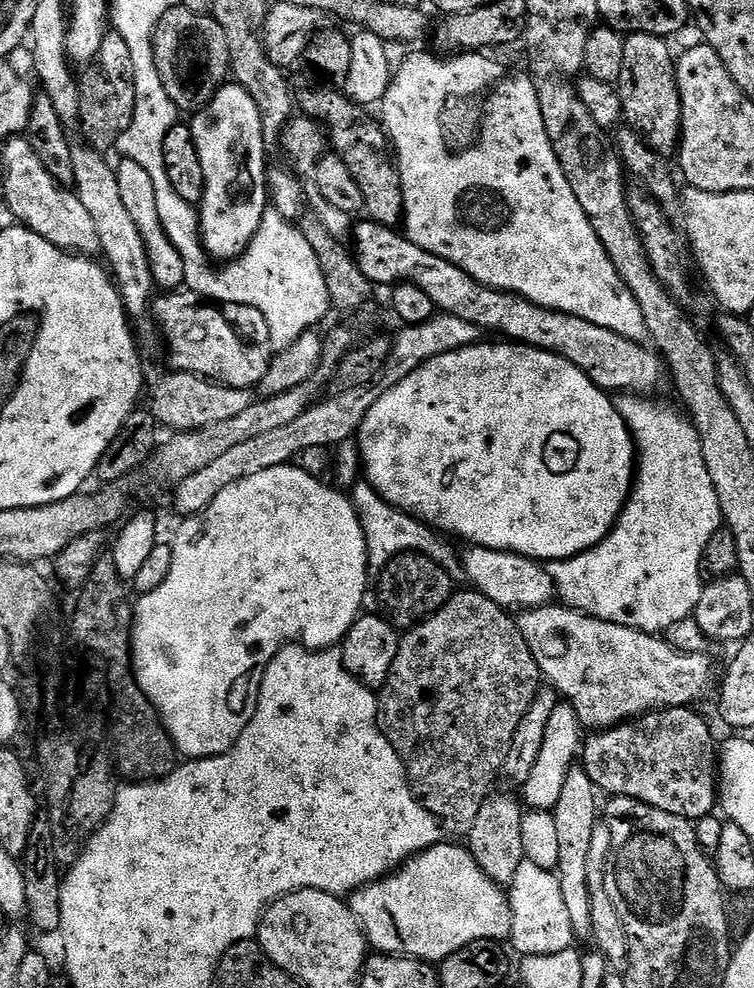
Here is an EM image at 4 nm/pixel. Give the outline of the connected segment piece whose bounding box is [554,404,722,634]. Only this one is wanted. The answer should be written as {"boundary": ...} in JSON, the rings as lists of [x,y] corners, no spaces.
{"boundary":[[[644,404],[630,416],[630,422],[638,445],[638,479],[626,511],[612,533],[598,546],[559,561],[555,565],[554,576],[561,585],[569,584],[582,599],[589,600],[593,613],[631,628],[639,628],[642,632],[660,634],[663,628],[672,628],[688,615],[691,617],[703,598],[706,558],[701,556],[700,548],[705,548],[704,540],[709,540],[708,532],[721,531],[722,496],[714,476],[712,481],[708,473],[701,433],[689,417],[687,420],[668,404]]]}

